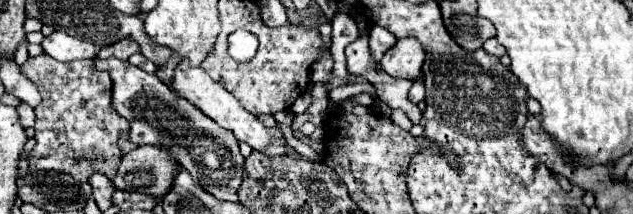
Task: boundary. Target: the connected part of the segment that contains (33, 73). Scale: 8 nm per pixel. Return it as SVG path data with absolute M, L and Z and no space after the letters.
M46 53L30 57L20 69L42 93L34 125L36 145L28 157L30 171L60 171L72 175L78 183L88 183L98 171L112 181L118 161L124 157L118 139L120 135L128 137L130 123L114 113L110 75L96 71L90 59L60 63Z

